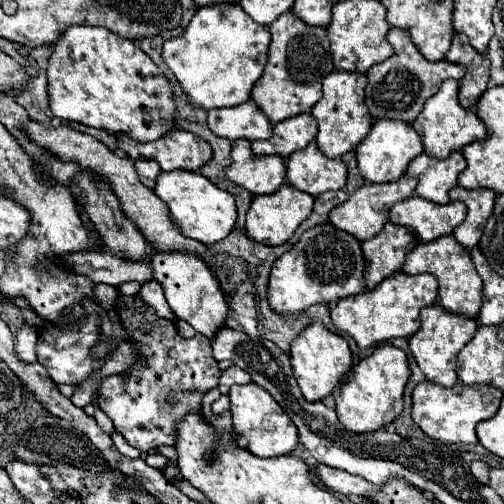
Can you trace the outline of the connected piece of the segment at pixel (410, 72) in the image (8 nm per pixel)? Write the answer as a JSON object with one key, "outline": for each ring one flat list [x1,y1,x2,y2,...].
{"outline":[[392,27,388,33,388,41,394,47,394,55,386,61,370,67,368,85,366,85,366,105,374,119,400,119,412,123,416,115,422,111,428,97,438,93,442,81,446,79,462,79,464,65,442,61,428,61,412,43,410,35,398,27]]}

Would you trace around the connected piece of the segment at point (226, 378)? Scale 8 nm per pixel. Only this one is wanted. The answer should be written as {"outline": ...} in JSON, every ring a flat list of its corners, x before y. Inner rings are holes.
{"outline":[[236,365,228,367,226,371,222,371,220,383,218,383,218,391,220,391,222,395,226,395,234,383,250,383,250,375,248,375,244,369,236,367]]}

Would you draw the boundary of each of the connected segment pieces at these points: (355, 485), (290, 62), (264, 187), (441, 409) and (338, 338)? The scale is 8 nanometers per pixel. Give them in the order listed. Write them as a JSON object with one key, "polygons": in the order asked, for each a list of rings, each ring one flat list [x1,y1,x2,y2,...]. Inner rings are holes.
{"polygons":[[[322,463,316,467,314,473,318,475,318,479,324,487,328,487,330,491,334,491,338,495,366,495,366,493,374,493,380,489,378,485,366,483,366,479,362,479,358,475,352,475,352,473,322,465]],[[288,11,270,25,270,33,272,45,268,51,268,65,252,89,252,101,268,115,272,123,278,123,314,107,314,103,322,97,322,79,334,65,324,27,306,25,298,15]],[[238,139,232,143,232,165,226,169,226,177,252,195,266,195,278,191,286,181,284,167,284,159,278,155,258,157,252,153,250,141]],[[422,381,412,391,412,419,432,439,438,439,444,443,478,443,476,431,474,431,476,423,484,421,488,417,494,417,498,407,500,407,500,401,502,401,502,391,494,389,490,385,472,385,470,387,470,385,464,385,458,381,454,387,442,387,442,385,436,385,432,381],[484,395,494,395,496,403,486,403]],[[320,321,306,325,306,329,290,345,290,363,294,379,308,401,320,401,328,397,334,387,346,377,352,367,352,353,342,335,328,331]]]}

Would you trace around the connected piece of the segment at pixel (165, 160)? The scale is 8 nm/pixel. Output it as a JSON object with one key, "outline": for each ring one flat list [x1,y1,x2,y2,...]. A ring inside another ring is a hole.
{"outline":[[172,129,166,139,158,139,154,143,130,143,130,139,118,137,118,147,130,159,154,159,160,163,162,171,198,171,208,159,212,159,212,147,198,139,194,133,186,133,180,129]]}

